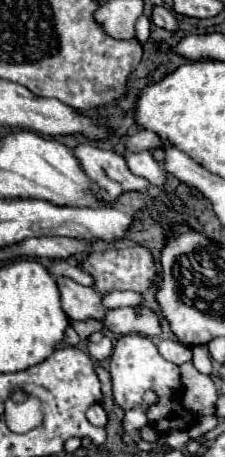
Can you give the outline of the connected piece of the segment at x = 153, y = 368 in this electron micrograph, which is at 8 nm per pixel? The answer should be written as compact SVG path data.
M128 334L120 336L120 340L114 346L114 352L110 356L110 374L112 374L112 390L114 400L122 410L132 410L142 406L142 396L148 390L154 390L158 396L158 402L150 404L146 410L148 424L156 428L160 434L168 434L172 430L190 430L196 422L196 416L188 412L180 402L180 370L176 364L164 360L158 352L158 348L150 342L150 338L140 334Z

